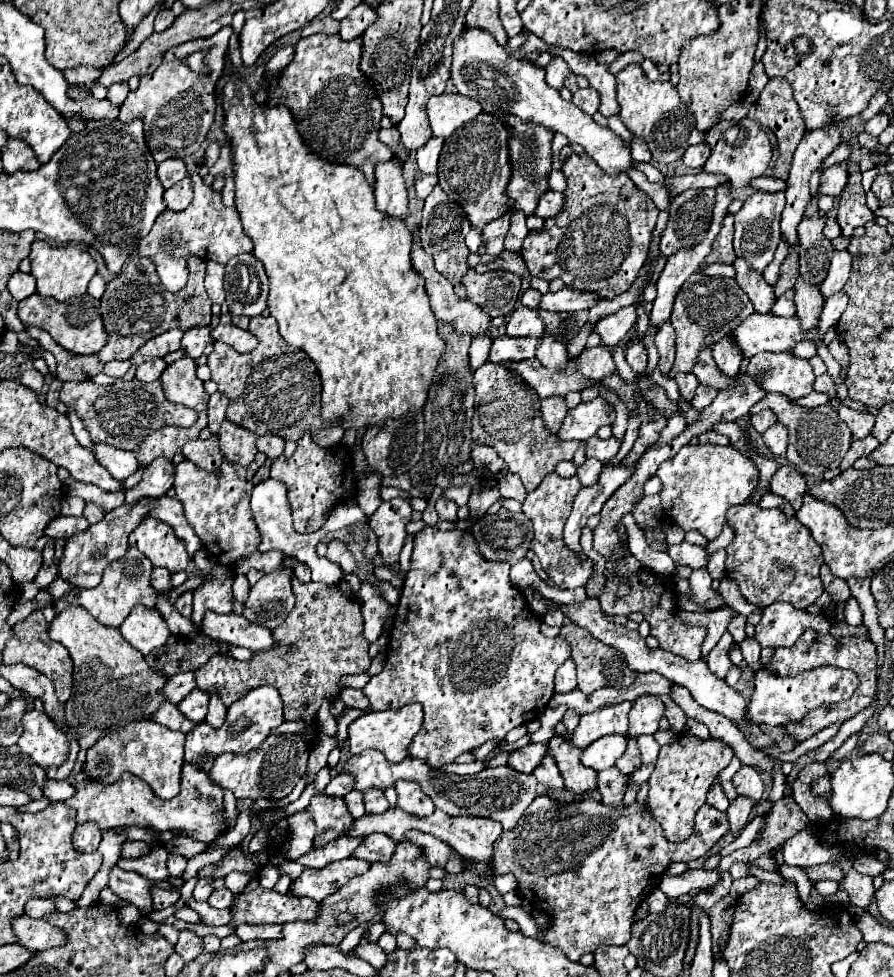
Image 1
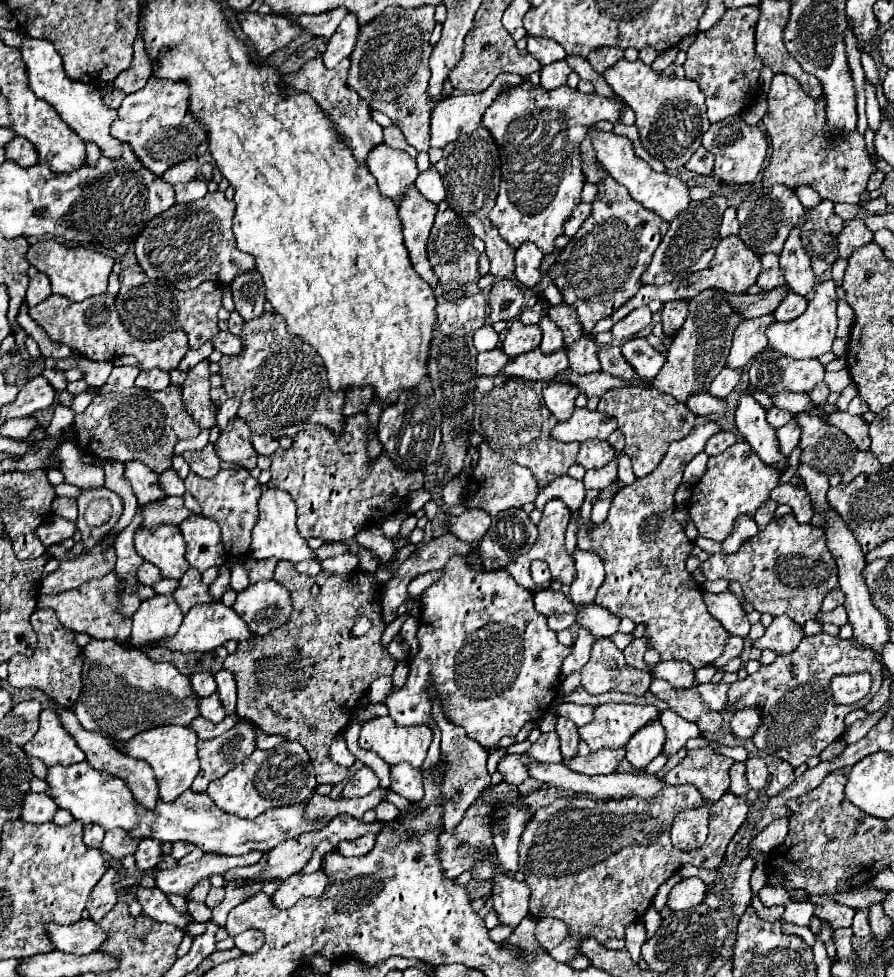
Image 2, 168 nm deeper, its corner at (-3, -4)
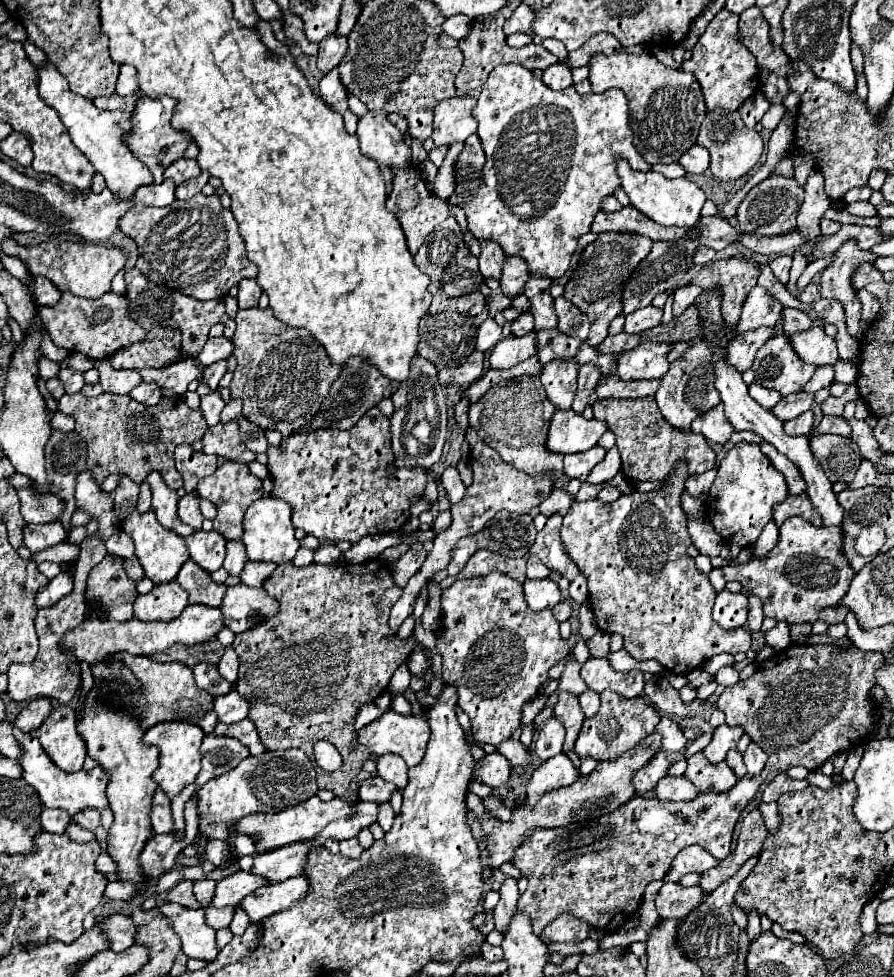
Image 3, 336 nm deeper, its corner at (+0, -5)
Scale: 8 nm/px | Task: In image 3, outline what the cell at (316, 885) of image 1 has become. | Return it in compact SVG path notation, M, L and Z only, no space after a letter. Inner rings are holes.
M307 875L289 877L289 881L281 881L277 885L265 885L257 889L255 893L249 893L241 901L241 909L249 915L253 923L287 909L291 903L305 897L309 891L309 879Z

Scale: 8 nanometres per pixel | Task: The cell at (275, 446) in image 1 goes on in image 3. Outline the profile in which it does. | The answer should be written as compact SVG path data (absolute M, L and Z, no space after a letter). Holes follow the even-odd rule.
M239 417L241 427L241 439L253 453L265 453L267 451L267 437L265 431L253 423L249 423L245 417Z

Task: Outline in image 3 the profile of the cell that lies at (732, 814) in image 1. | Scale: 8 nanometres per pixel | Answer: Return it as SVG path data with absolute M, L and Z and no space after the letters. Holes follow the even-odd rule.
M733 749L733 751L727 753L725 763L735 771L737 777L745 777L747 775L747 769L745 769L745 763L743 763L743 755L737 749Z

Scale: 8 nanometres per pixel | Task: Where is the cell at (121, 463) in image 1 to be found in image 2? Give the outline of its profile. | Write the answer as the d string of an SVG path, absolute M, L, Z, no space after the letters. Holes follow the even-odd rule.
M136 460L134 464L126 464L126 478L130 480L138 496L138 504L152 504L152 502L160 502L166 498L158 482L158 474L150 470L146 464L140 464Z

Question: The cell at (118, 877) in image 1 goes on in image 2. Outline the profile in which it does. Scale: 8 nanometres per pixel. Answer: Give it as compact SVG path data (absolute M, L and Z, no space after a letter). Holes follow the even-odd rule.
M138 886L136 888L136 898L138 902L142 904L142 914L156 920L156 922L166 922L166 924L172 924L180 930L186 930L194 920L188 912L178 912L166 898L166 894L158 888L142 888Z

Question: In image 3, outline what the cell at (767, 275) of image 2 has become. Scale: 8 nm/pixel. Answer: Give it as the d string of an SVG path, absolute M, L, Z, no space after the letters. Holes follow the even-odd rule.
M779 255L773 261L769 261L769 267L773 271L773 275L777 277L779 283L787 285L789 283L789 269L791 269L791 257L787 255Z

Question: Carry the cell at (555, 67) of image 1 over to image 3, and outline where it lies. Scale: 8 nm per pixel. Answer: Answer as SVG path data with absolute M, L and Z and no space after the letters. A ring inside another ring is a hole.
M555 63L555 65L551 65L551 67L547 67L543 71L543 83L549 89L555 89L555 91L565 89L565 87L573 85L573 81L571 81L571 69L565 67L565 65L561 65L561 63Z

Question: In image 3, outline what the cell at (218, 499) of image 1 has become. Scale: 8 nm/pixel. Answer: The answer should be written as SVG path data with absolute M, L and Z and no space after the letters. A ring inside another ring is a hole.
M233 461L223 463L211 477L201 479L201 485L197 485L195 493L203 499L209 499L217 507L217 517L213 519L213 529L219 531L227 541L241 541L245 511L255 499L263 497L261 479L253 477L247 465L233 463Z

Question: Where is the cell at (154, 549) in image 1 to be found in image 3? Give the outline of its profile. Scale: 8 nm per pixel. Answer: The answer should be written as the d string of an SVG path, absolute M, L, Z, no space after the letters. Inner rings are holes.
M149 509L147 513L137 513L133 511L125 523L121 523L121 529L133 539L135 543L135 557L141 561L145 575L153 581L153 583L169 583L177 577L179 569L183 567L183 563L189 559L189 551L185 547L185 539L181 539L181 535L165 529L163 525L159 525L159 521L155 519L155 513Z

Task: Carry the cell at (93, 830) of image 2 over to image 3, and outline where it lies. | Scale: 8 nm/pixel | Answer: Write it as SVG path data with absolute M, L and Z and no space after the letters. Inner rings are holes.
M83 809L81 813L73 815L73 821L75 821L77 825L81 825L83 829L95 833L95 829L101 825L101 815L99 815L99 811L95 811L95 809Z

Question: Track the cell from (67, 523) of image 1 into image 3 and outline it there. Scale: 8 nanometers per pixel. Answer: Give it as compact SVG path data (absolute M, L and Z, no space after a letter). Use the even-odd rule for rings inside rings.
M59 521L47 523L47 525L27 525L23 531L23 539L25 539L25 547L31 553L39 553L43 549L49 549L61 541L67 539L67 531Z

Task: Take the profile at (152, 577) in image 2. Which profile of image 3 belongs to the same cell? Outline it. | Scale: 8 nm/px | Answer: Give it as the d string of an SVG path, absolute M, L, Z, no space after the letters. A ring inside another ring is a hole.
M137 557L125 559L123 567L125 567L125 573L127 573L127 575L129 575L133 581L139 581L139 579L143 579L143 577L145 577L143 567L141 567L141 563L139 563L139 559L137 559Z

